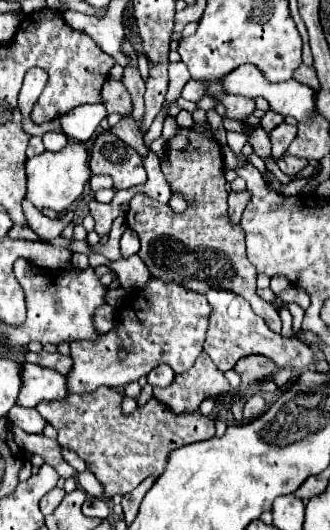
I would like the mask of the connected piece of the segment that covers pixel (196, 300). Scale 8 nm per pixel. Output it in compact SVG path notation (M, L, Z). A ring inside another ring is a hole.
M150 278L140 292L126 292L116 314L116 326L108 334L102 334L96 344L92 340L70 344L70 356L74 360L74 368L68 374L70 394L94 392L100 386L122 388L146 376L158 364L168 364L176 374L186 372L202 352L210 314L212 308L204 294L192 292L176 282ZM120 350L126 352L124 358L120 358Z

